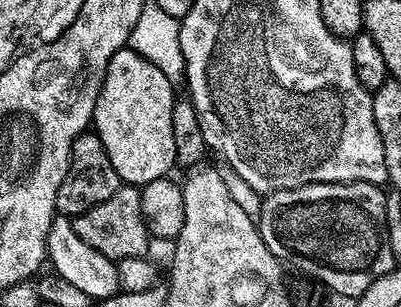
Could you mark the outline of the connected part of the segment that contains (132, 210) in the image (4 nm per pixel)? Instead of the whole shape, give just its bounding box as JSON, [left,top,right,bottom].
[72,185,152,263]

